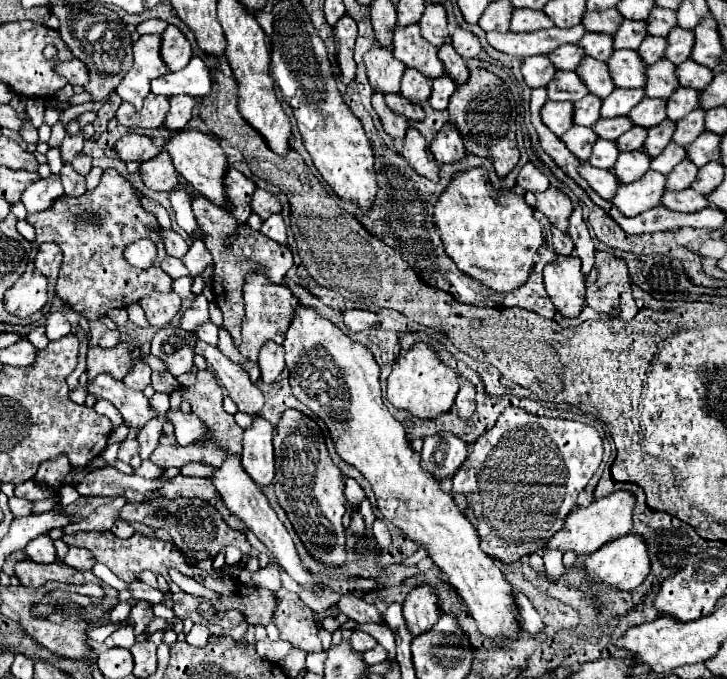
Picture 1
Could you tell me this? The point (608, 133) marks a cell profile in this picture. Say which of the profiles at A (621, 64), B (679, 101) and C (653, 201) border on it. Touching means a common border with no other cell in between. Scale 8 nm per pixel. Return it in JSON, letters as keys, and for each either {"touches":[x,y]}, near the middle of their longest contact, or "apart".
{"A":"apart","B":"apart","C":"apart"}

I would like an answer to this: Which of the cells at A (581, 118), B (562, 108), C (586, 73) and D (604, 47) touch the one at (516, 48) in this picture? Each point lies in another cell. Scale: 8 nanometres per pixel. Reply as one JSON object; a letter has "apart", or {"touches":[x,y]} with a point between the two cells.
{"A":"apart","B":"apart","C":"apart","D":{"touches":[583,37]}}

